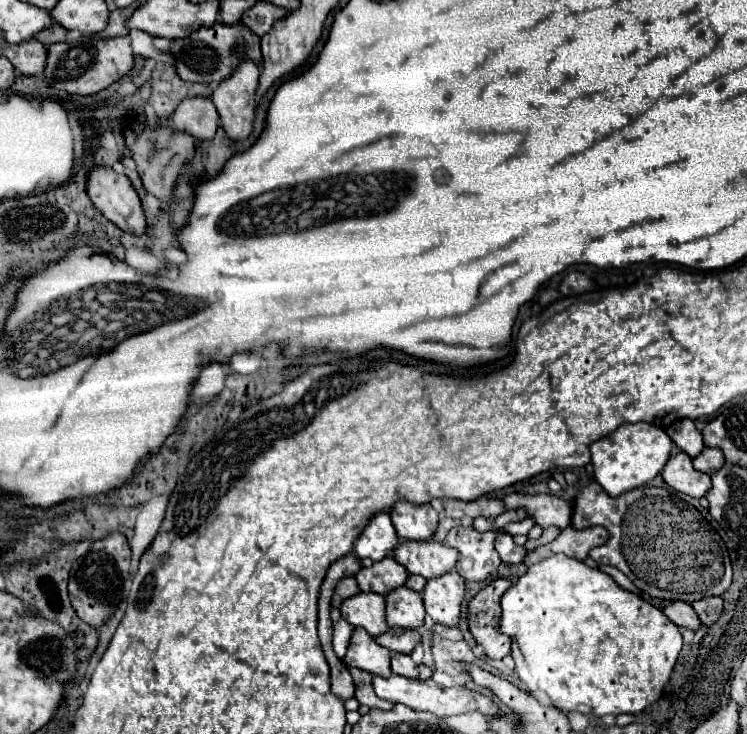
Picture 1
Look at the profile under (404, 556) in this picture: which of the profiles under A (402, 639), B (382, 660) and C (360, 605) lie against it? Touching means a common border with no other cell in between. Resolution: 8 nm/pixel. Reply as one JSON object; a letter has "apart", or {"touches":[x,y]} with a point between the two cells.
{"A":"apart","B":"apart","C":"apart"}

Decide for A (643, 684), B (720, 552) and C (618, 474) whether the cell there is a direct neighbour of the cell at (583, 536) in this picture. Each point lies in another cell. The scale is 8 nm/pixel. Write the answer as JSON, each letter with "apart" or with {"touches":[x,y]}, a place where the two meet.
{"A":{"touches":[555,554]},"B":{"touches":[591,526]},"C":"apart"}

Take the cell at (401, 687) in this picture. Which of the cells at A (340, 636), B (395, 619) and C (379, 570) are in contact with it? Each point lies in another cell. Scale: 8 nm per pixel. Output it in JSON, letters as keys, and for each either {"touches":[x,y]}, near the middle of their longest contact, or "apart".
{"A":"apart","B":"apart","C":"apart"}

